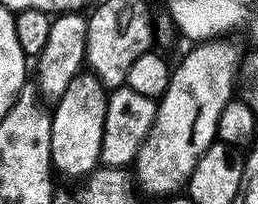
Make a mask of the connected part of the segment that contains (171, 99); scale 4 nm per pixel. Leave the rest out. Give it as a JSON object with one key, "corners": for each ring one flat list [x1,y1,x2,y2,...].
{"corners":[[216,38,205,40,194,45,195,48,183,61,174,65,171,81,165,90,165,94,158,101,155,109,155,121,151,127,139,156,133,165,137,173,140,185,147,188,179,188,190,181,195,169,200,167,203,155,207,147,216,143,217,118,221,118,221,110,233,99,233,93,237,88,237,77,241,69,241,52,231,38]]}

